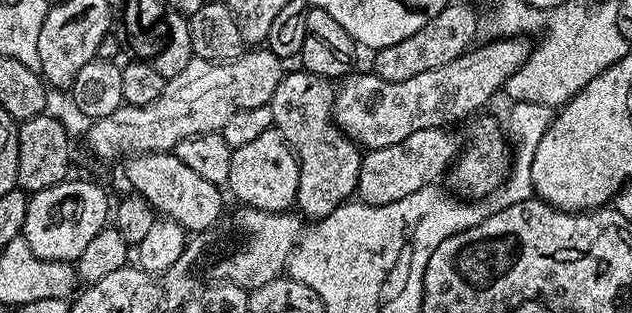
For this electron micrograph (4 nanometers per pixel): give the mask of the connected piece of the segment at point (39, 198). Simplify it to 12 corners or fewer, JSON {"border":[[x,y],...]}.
{"border":[[67,177],[33,192],[21,238],[74,263],[108,226],[112,199]]}

